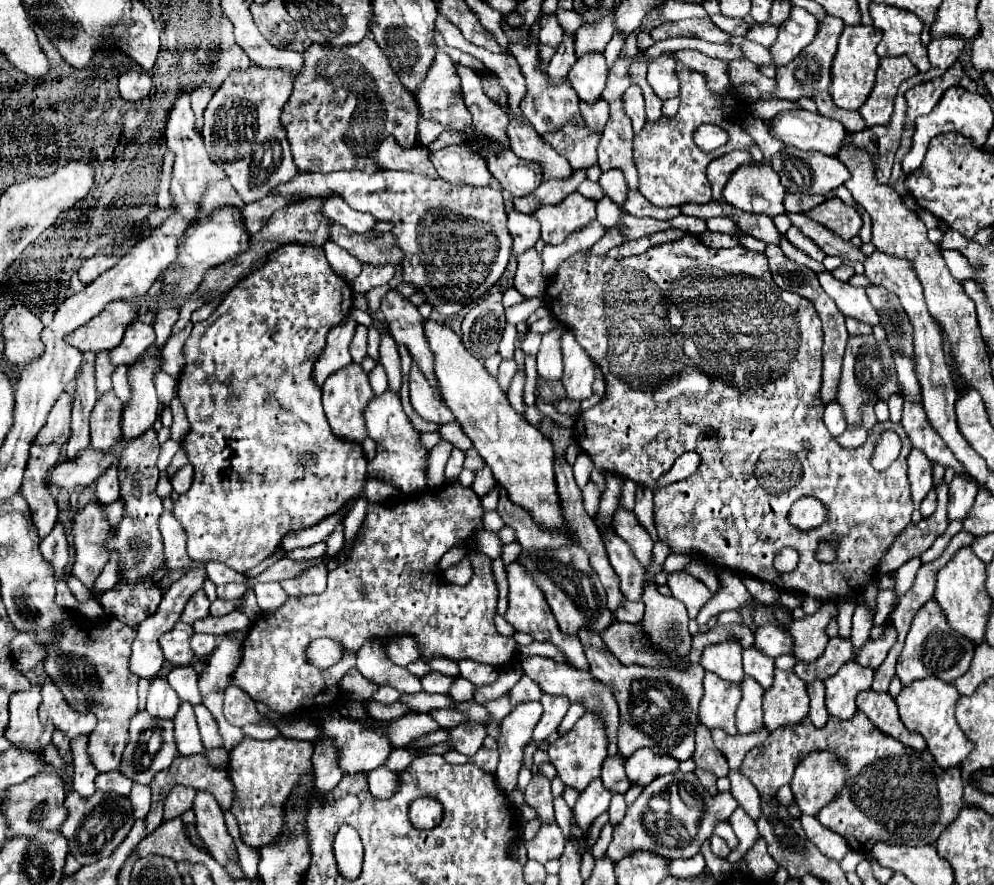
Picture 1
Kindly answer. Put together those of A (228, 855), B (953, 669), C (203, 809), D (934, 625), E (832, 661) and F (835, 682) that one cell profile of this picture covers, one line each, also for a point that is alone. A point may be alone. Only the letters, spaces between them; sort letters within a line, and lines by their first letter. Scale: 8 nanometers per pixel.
A C
B D
E
F

